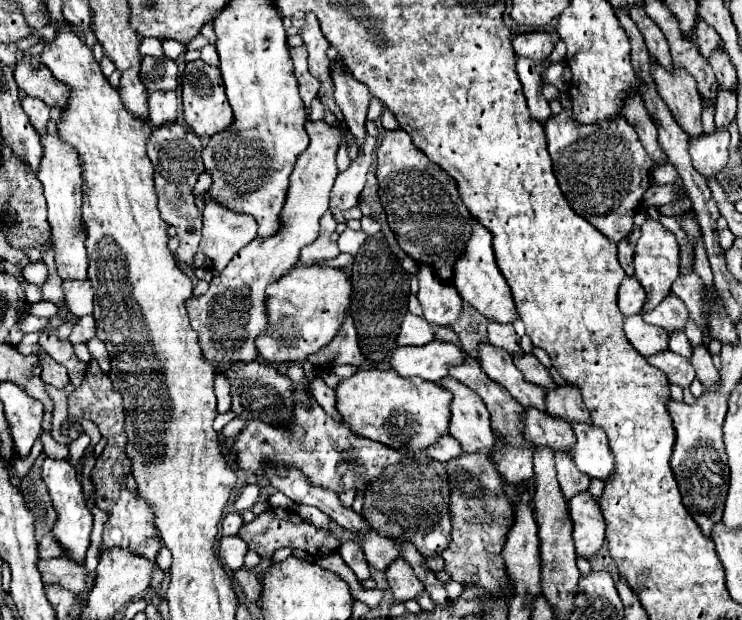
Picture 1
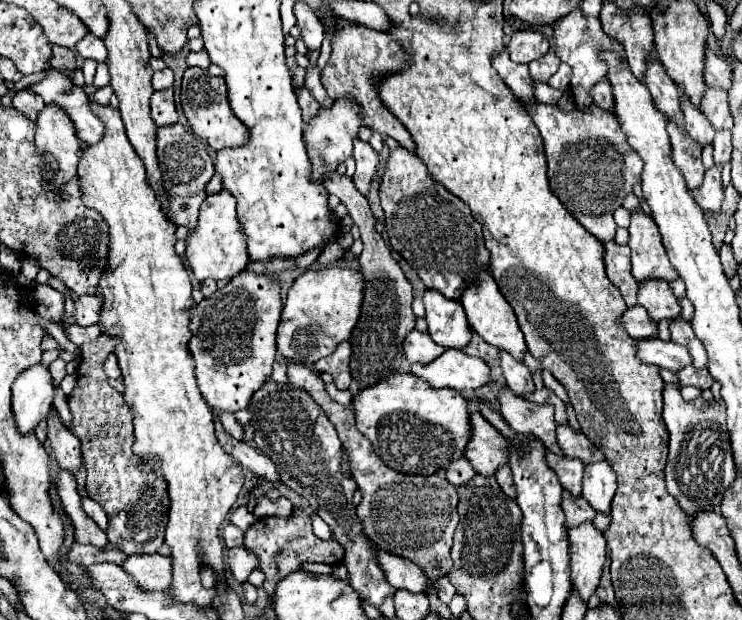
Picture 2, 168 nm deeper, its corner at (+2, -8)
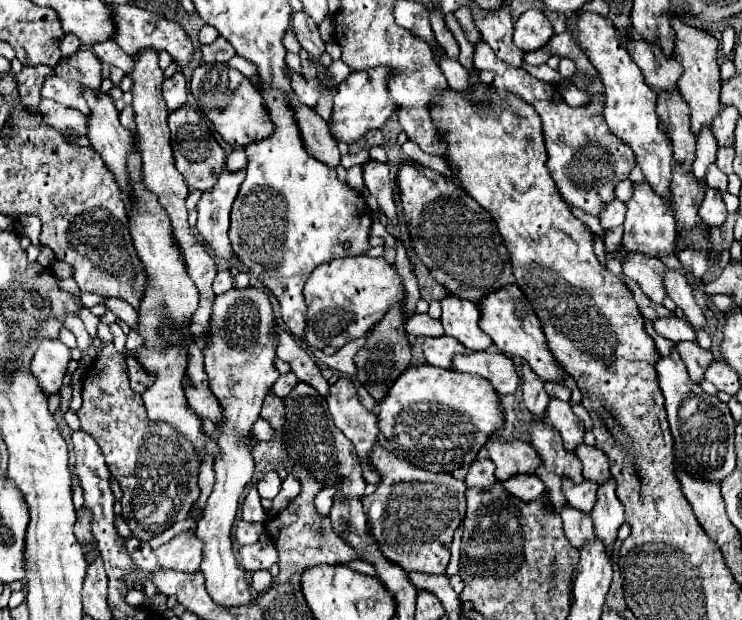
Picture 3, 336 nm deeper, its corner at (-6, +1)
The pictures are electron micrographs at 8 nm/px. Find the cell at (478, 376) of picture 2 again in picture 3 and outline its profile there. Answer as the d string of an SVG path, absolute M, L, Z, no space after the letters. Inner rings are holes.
M470 351L464 355L454 355L454 369L488 379L502 395L514 393L518 387L518 375L514 375L512 359L496 351Z

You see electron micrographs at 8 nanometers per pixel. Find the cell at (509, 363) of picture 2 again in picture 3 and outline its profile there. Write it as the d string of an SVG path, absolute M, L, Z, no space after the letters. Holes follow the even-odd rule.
M522 363L522 393L524 393L524 403L530 409L530 413L536 419L544 419L544 411L548 405L548 393L544 391L542 379L530 371L528 363Z

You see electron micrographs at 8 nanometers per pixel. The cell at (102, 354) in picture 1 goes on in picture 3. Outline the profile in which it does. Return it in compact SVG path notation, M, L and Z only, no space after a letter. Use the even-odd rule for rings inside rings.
M128 355L126 357L126 365L128 365L128 377L130 377L130 387L132 387L132 391L134 393L142 393L148 385L150 385L150 377L148 377L148 373L140 367L140 363L132 357L132 355Z

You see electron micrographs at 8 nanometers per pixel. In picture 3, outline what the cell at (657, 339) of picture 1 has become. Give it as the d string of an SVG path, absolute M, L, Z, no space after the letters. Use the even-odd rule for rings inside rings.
M682 341L682 343L676 343L676 351L678 355L682 357L686 369L688 369L688 375L692 381L700 383L702 381L702 373L704 369L708 367L708 363L712 363L712 353L708 349L702 349L696 341Z

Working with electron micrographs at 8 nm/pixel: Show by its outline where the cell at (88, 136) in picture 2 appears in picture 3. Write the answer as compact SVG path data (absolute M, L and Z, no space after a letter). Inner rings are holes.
M86 89L86 91L84 91L84 99L86 99L88 105L90 105L90 137L88 137L88 139L90 139L92 147L100 153L100 157L106 161L106 167L114 173L114 177L116 177L116 181L120 183L120 187L122 187L124 191L128 191L128 187L126 187L126 183L128 183L126 155L128 155L130 151L134 151L136 139L134 139L134 135L132 135L130 131L126 131L126 129L120 125L120 121L118 121L118 109L116 109L114 101L112 101L108 95L104 95L100 89L96 89L96 91Z

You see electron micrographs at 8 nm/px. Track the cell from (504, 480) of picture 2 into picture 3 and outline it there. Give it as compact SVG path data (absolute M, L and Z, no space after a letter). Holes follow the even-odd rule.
M526 473L514 475L512 479L506 479L502 485L506 487L506 491L510 491L514 497L522 501L534 501L544 491L544 483L538 479L538 475L526 475Z

